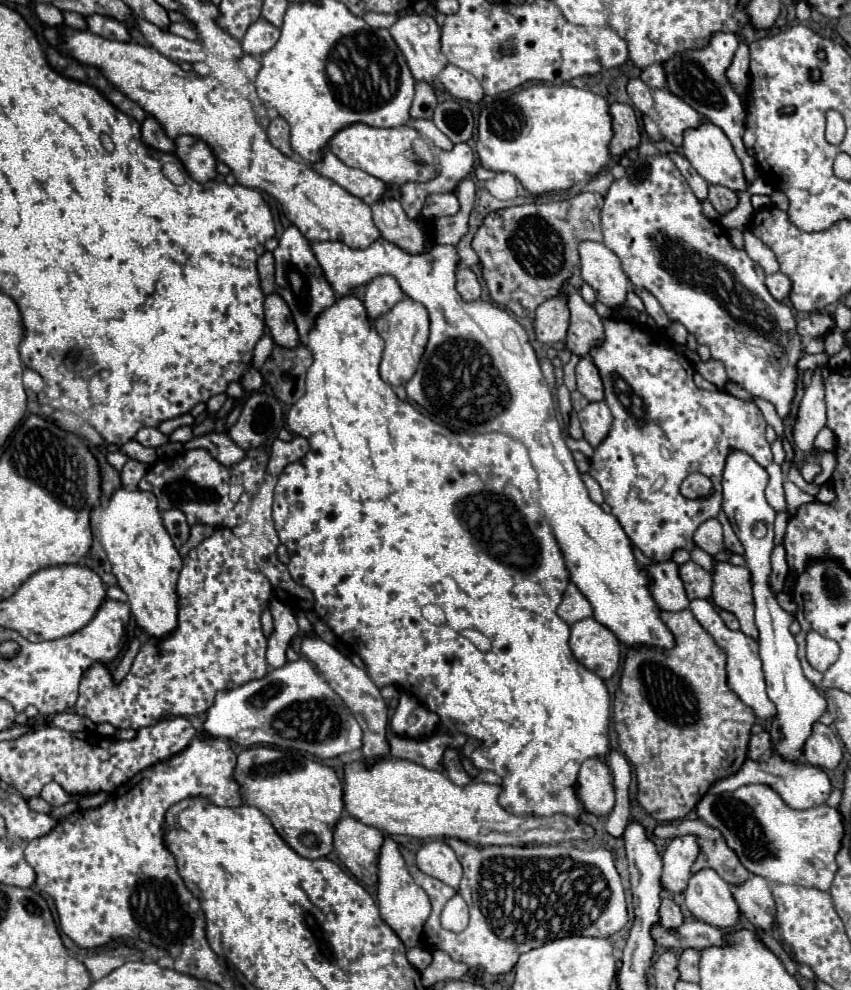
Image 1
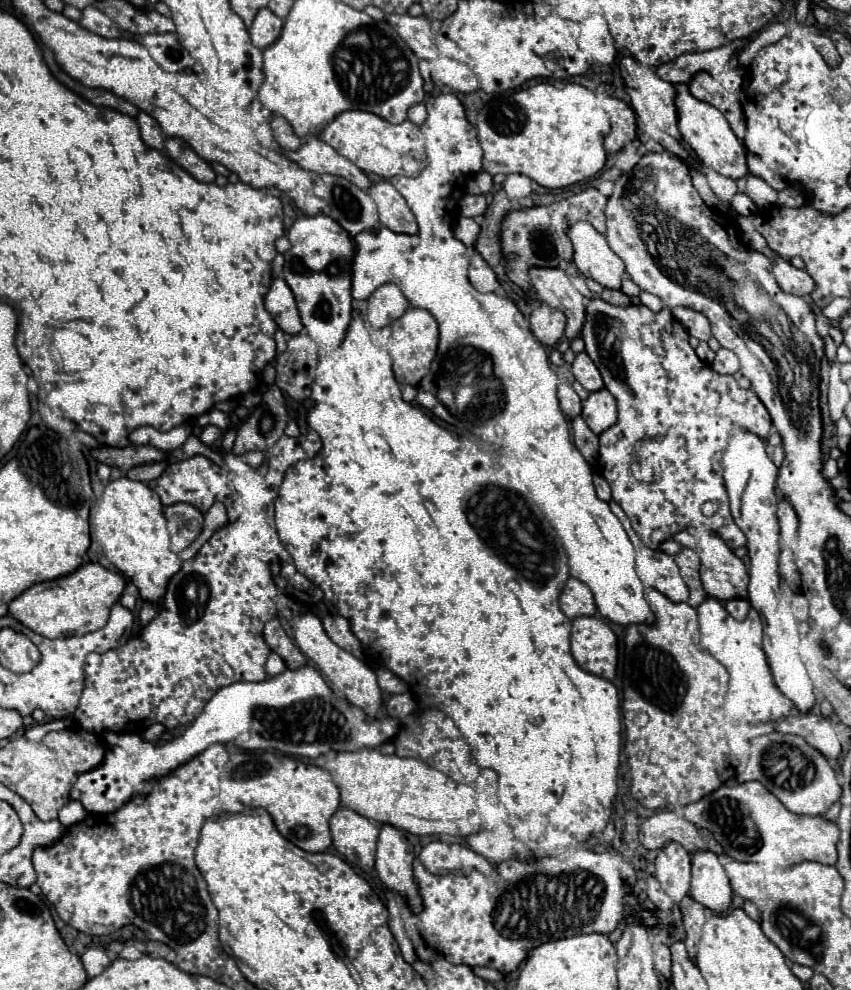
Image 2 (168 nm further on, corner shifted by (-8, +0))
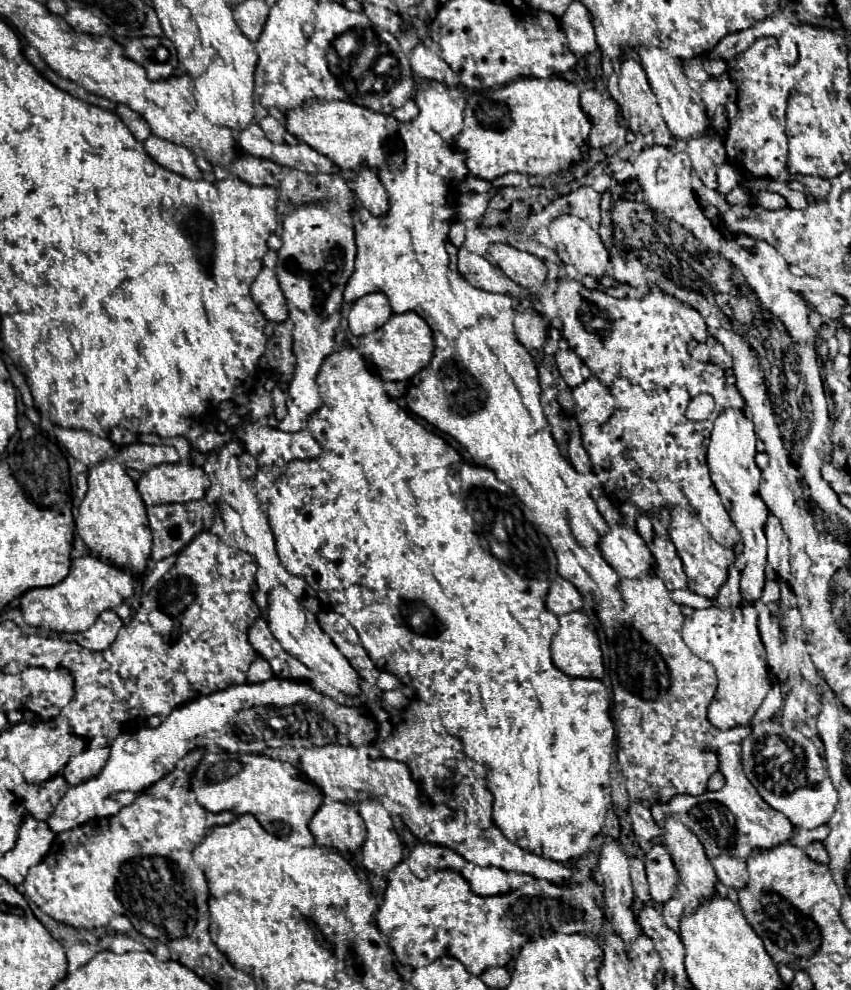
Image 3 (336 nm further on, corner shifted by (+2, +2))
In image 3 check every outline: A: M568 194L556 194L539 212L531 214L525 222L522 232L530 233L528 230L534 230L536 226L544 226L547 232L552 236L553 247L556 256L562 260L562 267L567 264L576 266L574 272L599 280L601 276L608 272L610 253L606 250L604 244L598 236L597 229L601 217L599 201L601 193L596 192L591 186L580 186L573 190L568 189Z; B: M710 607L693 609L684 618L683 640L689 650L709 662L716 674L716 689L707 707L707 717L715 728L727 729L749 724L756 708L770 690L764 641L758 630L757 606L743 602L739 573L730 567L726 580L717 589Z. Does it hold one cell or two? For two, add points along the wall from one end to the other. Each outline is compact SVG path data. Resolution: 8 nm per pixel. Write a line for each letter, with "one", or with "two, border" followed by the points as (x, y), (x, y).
A: two, border (547, 228), (558, 215), (570, 213), (583, 219), (596, 231)
B: two, border (742, 602), (729, 607), (722, 607), (714, 603)

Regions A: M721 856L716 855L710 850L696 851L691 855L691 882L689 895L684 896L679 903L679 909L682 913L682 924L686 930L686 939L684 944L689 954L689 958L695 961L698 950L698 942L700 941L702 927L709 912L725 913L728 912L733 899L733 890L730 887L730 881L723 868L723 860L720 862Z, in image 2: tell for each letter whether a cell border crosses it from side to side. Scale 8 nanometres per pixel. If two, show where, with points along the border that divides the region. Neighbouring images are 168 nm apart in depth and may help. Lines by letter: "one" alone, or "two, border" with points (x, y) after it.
A: two, border (688, 895), (698, 901), (708, 912)

